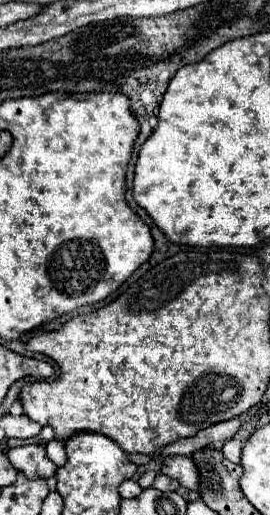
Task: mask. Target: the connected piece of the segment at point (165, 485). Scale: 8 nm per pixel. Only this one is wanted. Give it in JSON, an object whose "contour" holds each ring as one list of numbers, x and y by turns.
{"contour":[[157,475,153,487,159,489,159,491,177,491,181,485,175,479,169,479,167,475]]}

